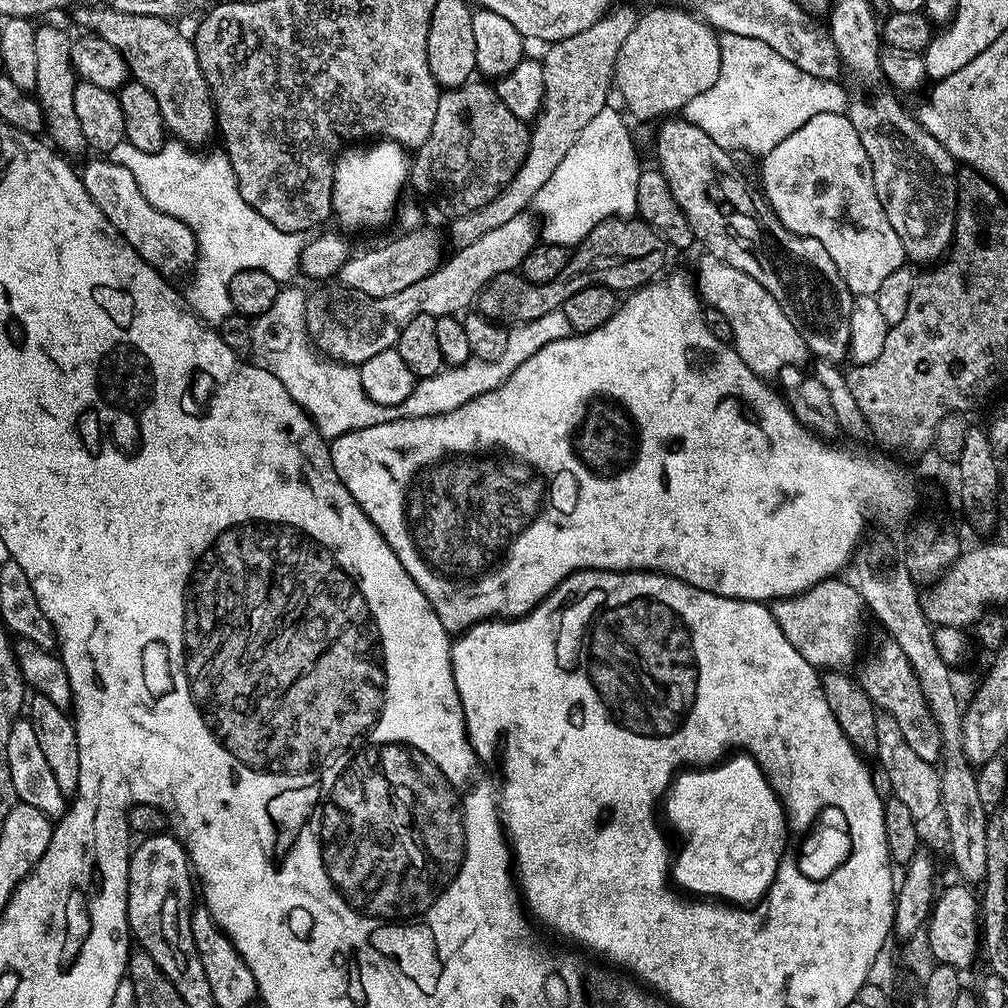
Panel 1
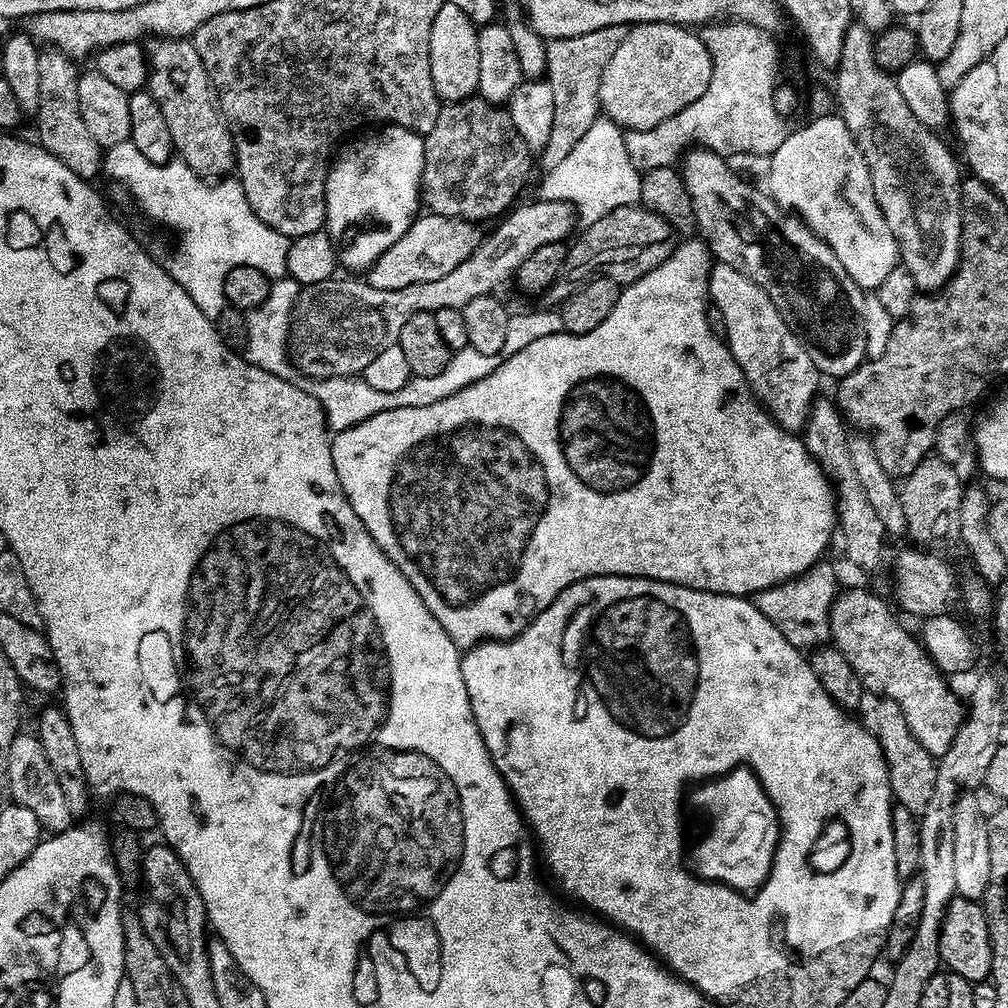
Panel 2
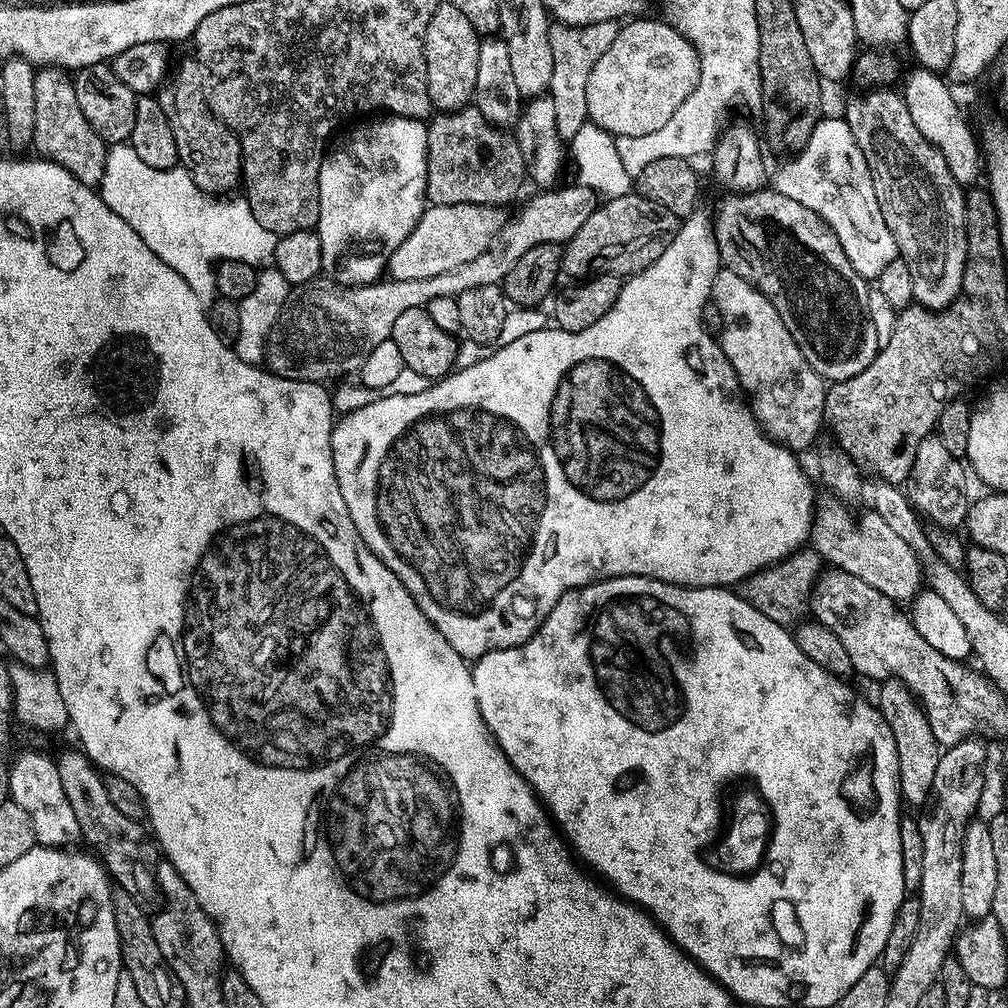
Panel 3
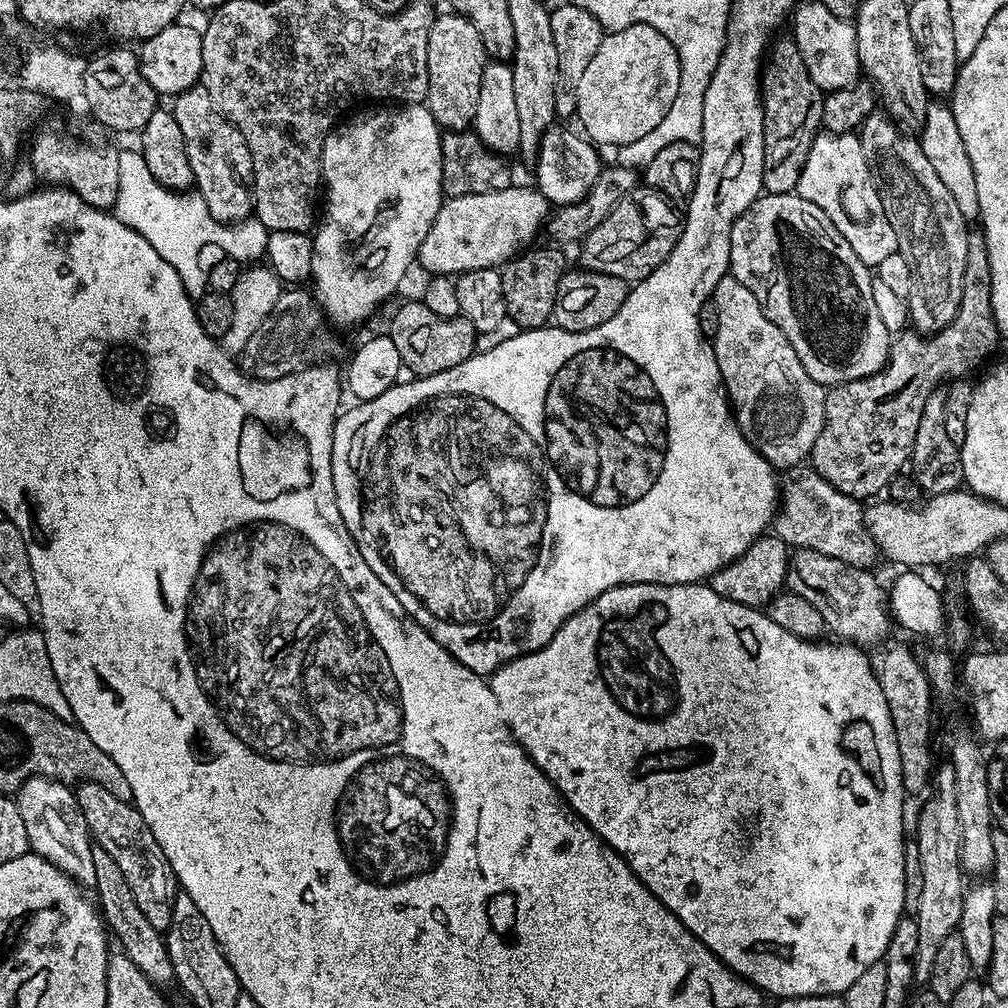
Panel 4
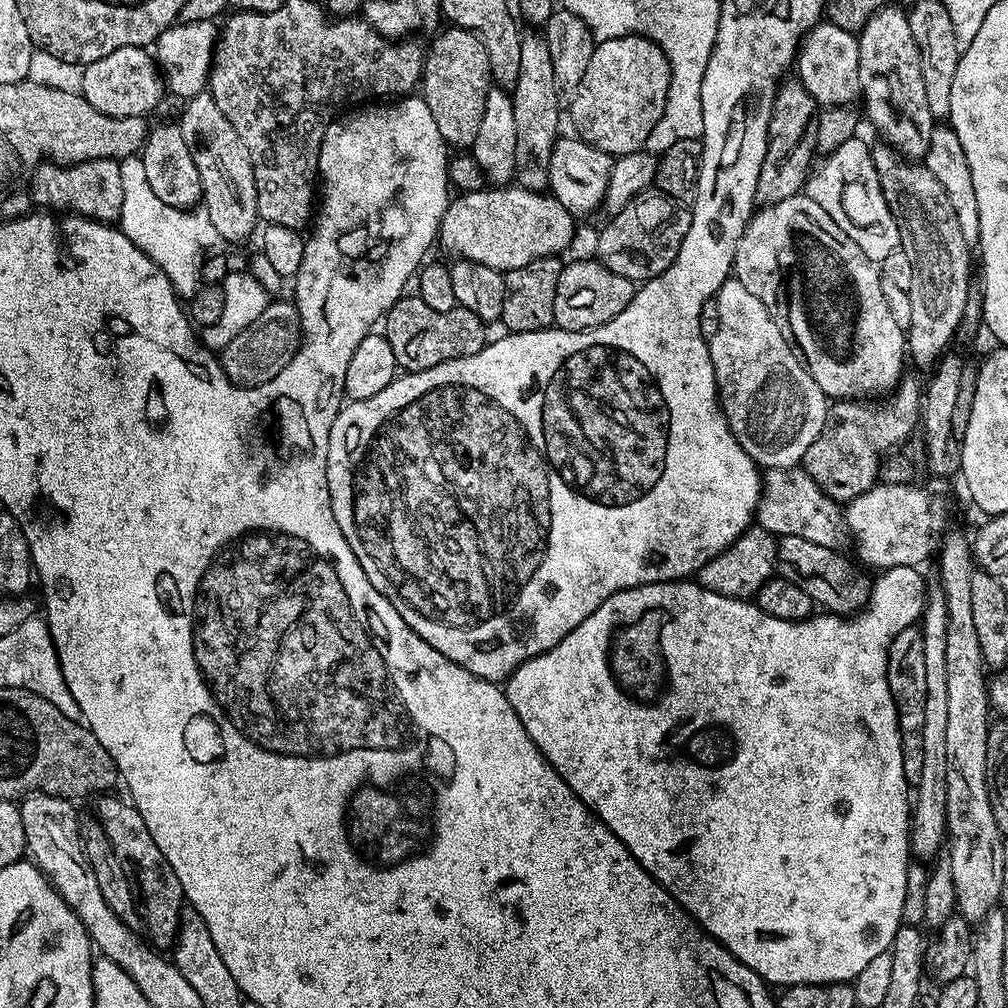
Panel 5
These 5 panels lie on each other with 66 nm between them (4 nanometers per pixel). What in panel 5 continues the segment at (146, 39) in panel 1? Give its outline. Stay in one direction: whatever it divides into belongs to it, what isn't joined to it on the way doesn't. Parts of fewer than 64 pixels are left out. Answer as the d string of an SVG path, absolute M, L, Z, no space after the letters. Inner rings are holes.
M209 91L200 92L185 104L187 106L178 123L202 180L204 211L219 239L238 242L248 237L254 224L259 221L257 184L254 182L249 150L233 123L219 110Z

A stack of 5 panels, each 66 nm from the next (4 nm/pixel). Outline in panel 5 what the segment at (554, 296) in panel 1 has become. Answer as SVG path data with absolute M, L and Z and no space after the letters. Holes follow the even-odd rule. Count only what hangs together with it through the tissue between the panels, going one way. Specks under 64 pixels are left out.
M656 191L640 192L612 216L601 230L596 248L597 259L622 274L627 280L638 282L662 274L673 264L686 230L692 224L692 213L683 203Z

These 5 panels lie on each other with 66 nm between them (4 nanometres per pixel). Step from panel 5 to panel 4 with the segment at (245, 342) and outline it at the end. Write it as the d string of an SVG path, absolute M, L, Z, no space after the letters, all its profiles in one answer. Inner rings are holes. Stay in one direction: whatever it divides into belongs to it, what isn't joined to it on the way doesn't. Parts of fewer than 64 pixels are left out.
M289 287L280 297L280 316L276 320L269 320L264 323L256 333L251 334L249 342L246 343L245 349L242 350L238 357L238 367L241 372L258 380L277 380L283 376L295 376L296 373L301 372L304 368L323 361L327 357L324 355L328 351L336 352L339 350L339 342L328 337L328 328L324 325L324 322L326 323L326 315L324 309L320 307L319 300L309 289L307 292L304 288L306 287Z

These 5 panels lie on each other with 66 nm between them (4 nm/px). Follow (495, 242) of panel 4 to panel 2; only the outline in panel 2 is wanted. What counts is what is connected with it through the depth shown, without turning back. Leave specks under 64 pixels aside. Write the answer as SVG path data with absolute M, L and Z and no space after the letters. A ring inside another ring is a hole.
M420 214L412 224L376 259L375 264L367 269L366 279L370 286L378 290L400 290L402 286L414 286L418 282L434 282L434 278L442 278L442 274L450 274L454 266L466 262L472 251L478 247L482 239L477 225L471 220L458 217Z

